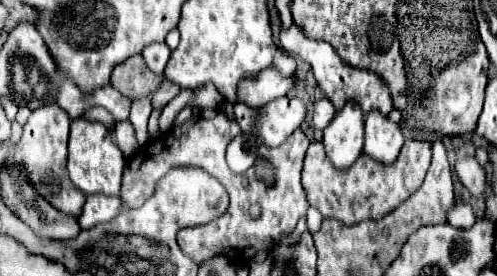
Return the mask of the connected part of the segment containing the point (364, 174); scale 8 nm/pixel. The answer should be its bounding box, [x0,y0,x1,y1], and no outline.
[303,139,431,225]

